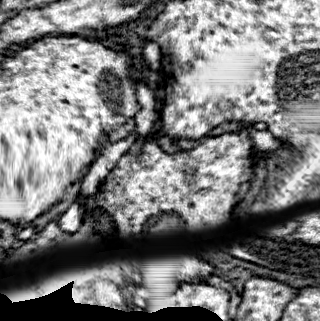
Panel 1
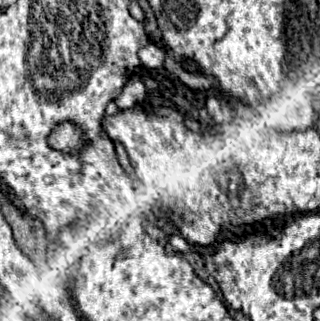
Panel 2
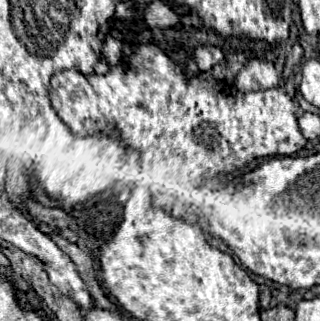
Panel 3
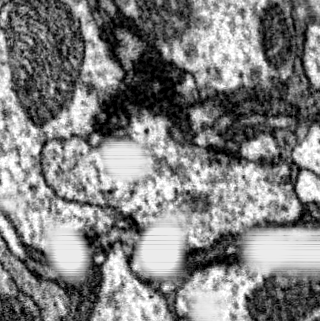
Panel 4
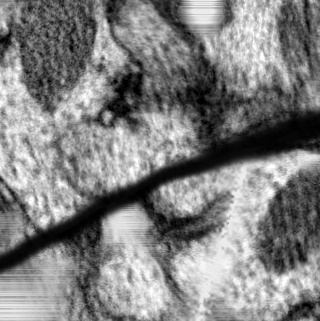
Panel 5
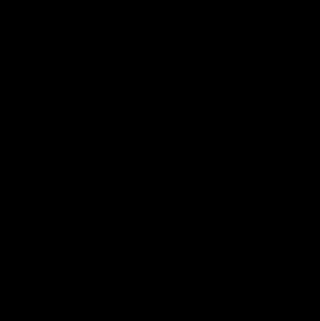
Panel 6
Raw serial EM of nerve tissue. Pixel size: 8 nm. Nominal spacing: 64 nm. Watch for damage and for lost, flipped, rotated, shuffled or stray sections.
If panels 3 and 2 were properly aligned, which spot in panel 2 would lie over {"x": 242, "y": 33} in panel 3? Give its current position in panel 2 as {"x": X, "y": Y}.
{"x": 262, "y": 88}

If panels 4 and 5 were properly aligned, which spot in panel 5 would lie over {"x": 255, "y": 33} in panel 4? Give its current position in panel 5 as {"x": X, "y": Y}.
{"x": 273, "y": 32}

